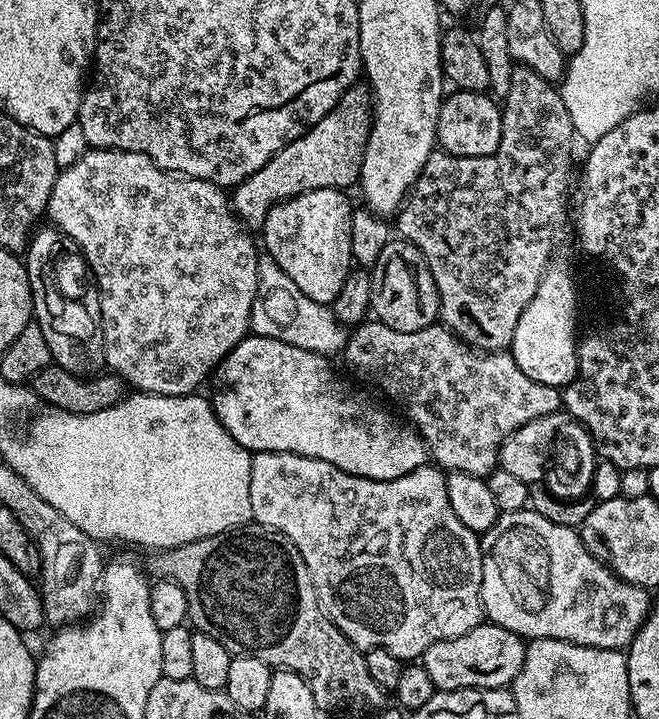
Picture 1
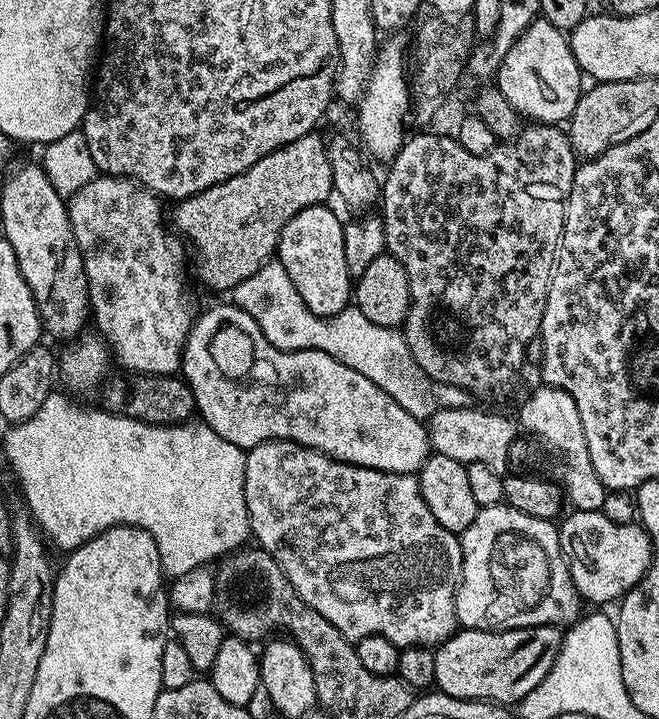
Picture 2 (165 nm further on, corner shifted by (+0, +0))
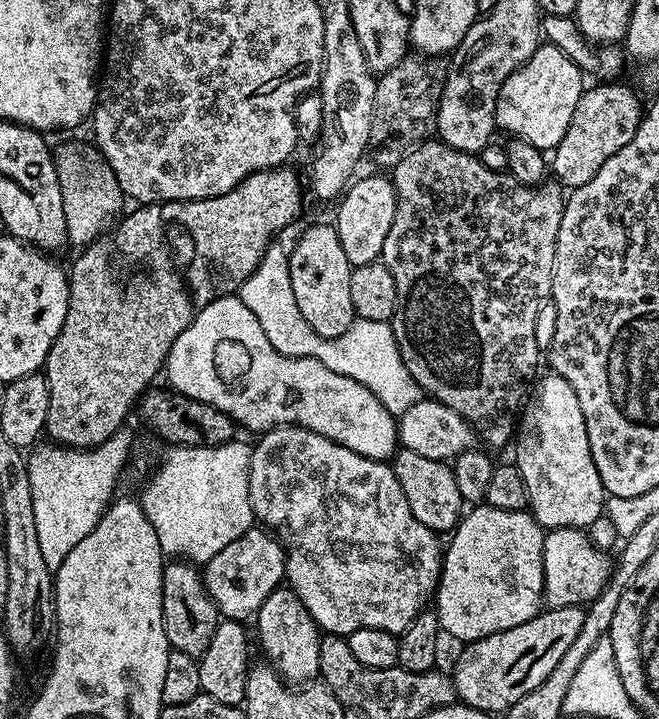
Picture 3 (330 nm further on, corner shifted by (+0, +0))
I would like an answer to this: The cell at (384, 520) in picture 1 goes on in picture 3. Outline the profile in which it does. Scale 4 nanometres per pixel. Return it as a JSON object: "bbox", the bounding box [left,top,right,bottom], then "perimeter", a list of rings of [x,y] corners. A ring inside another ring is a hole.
{"bbox":[248,426,442,637],"perimeter":[[[281,426],[265,432],[252,448],[250,458],[250,474],[248,475],[248,497],[252,507],[252,515],[265,529],[271,530],[282,541],[286,549],[286,580],[296,597],[304,603],[306,610],[314,618],[314,622],[325,633],[333,636],[347,637],[354,630],[369,628],[370,630],[386,630],[393,634],[403,634],[414,622],[414,618],[425,607],[424,599],[431,597],[438,587],[442,567],[442,544],[439,544],[437,533],[431,528],[422,526],[418,518],[410,510],[406,496],[402,494],[400,483],[392,475],[391,467],[379,460],[367,460],[364,456],[354,454],[354,450],[346,450],[338,442],[330,438],[322,438],[322,434],[314,434],[305,428]]]}

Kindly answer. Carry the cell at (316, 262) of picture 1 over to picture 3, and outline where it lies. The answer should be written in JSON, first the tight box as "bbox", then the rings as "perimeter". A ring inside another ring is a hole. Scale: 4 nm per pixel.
{"bbox":[288,223,357,340],"perimeter":[[[331,223],[316,224],[308,228],[300,236],[300,241],[290,248],[288,258],[288,269],[290,270],[290,286],[294,286],[294,302],[298,304],[298,310],[302,318],[310,326],[310,330],[321,340],[339,340],[346,334],[346,330],[357,319],[354,310],[354,302],[350,302],[350,274],[353,265],[349,264],[346,252],[342,250],[342,242],[338,238],[335,227]]]}

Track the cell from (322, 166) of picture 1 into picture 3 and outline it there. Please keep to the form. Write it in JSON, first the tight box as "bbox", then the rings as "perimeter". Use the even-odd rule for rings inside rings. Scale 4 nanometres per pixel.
{"bbox":[160,166,300,297],"perimeter":[[[288,166],[269,168],[266,172],[256,172],[248,176],[234,190],[221,196],[206,200],[186,200],[183,202],[168,202],[161,207],[160,218],[165,225],[177,224],[189,236],[191,247],[187,249],[187,259],[196,262],[196,268],[204,264],[204,268],[212,268],[210,272],[192,272],[192,284],[200,284],[206,290],[212,289],[218,297],[237,293],[246,278],[256,271],[265,248],[269,247],[272,235],[279,228],[284,228],[296,216],[296,198],[300,194],[300,182]]]}

